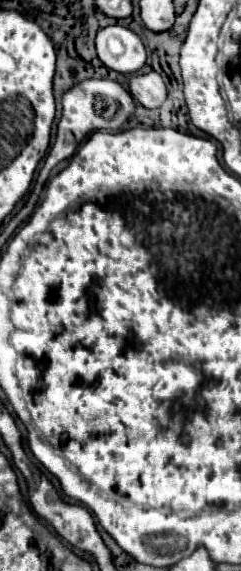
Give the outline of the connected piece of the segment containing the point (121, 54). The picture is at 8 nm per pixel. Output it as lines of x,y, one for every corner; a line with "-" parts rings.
121,25
99,29
95,45
103,65
119,73
135,73
147,61
147,51
141,37

